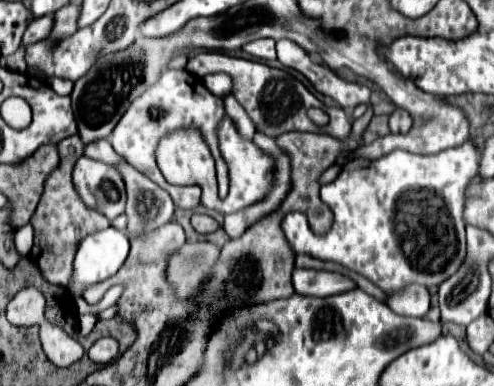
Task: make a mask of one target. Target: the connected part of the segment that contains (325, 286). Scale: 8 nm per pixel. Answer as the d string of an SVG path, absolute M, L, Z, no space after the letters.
M293 269L293 287L301 295L337 295L355 289L355 281L333 271L315 271L315 269Z

